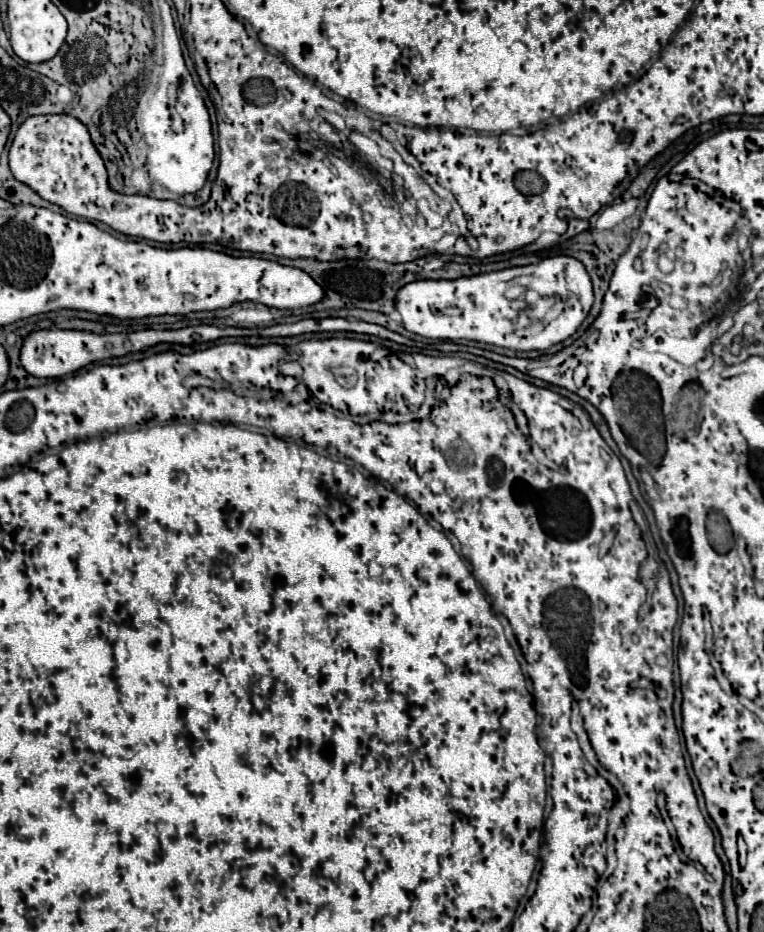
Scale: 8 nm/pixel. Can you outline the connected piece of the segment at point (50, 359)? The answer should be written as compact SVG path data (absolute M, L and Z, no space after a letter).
M191 326L181 330L139 330L129 334L93 334L83 330L61 330L61 328L49 328L49 330L33 330L25 336L21 346L21 364L23 368L37 378L59 378L65 374L71 374L91 362L113 358L113 356L125 356L127 352L139 352L143 348L155 346L159 342L175 342L175 344L191 344L191 342L211 342L223 336L243 336L243 328L217 328L217 326Z

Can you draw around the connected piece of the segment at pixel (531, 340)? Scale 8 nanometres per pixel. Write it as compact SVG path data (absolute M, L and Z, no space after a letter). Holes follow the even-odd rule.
M563 254L549 256L549 258L545 258L537 264L529 264L529 266L515 266L515 268L505 268L505 270L497 270L497 272L461 276L455 280L417 280L417 282L411 282L409 286L401 286L401 290L397 290L397 298L395 298L395 310L401 314L403 326L405 326L405 330L409 330L413 334L433 338L433 340L465 338L465 340L475 340L475 342L513 348L513 350L545 350L553 344L563 342L585 320L585 316L591 310L591 304L593 304L593 288L591 288L591 280L587 276L585 266L577 258L563 256ZM511 284L521 284L525 288L539 292L543 296L543 300L549 302L547 308L539 310L537 318L535 318L535 314L523 314L523 312L519 318L519 312L511 310L509 300L503 296L503 292Z

